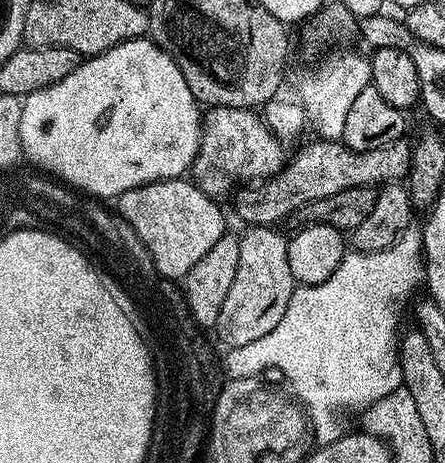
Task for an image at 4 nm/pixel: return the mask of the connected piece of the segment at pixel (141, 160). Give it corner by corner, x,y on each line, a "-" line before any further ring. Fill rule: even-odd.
142,38
139,40
128,40
111,50
107,50
98,56
90,56
82,59
78,66
63,82
55,82
55,86
47,86
47,90
39,90
35,94
24,97
21,106
21,117
19,118
19,138
21,139
21,150
24,159
46,168
58,181
66,185
74,184
93,196
110,196
116,198
123,195
127,190
135,190
144,184
154,184
160,180
175,180
184,177
192,169
193,159
201,145
201,129
203,127
203,108
196,98
191,94
191,86
187,86
187,78
183,78
183,70
163,49
154,44
152,39

